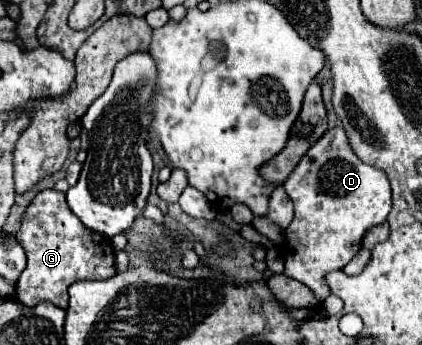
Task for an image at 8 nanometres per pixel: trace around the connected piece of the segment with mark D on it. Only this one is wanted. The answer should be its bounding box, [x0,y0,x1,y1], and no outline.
[282,128,392,300]

